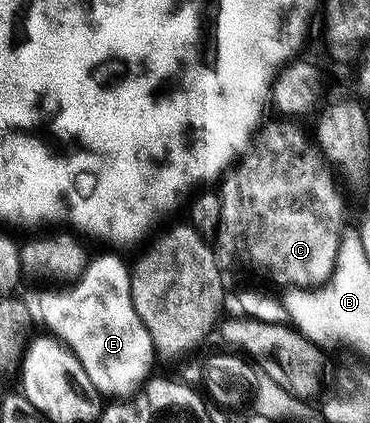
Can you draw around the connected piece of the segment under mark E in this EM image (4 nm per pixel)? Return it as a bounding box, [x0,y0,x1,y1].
[27,252,155,400]

